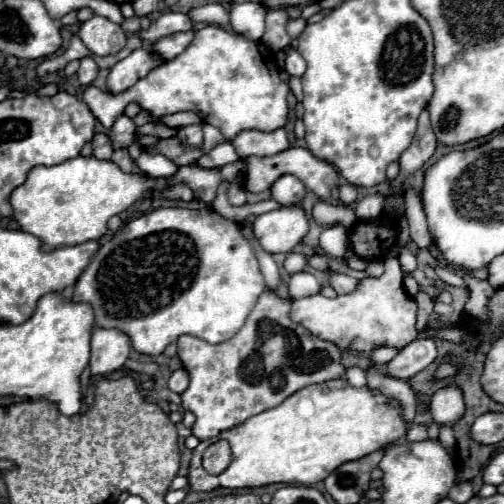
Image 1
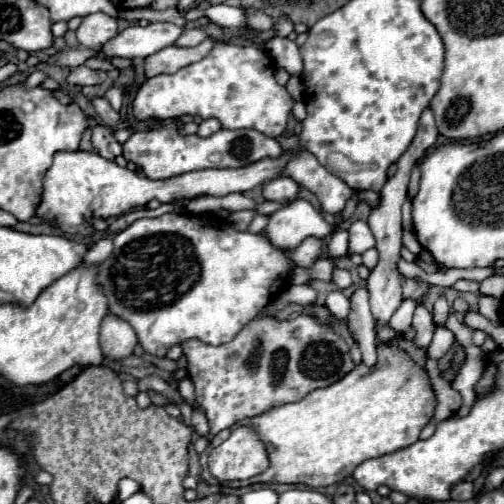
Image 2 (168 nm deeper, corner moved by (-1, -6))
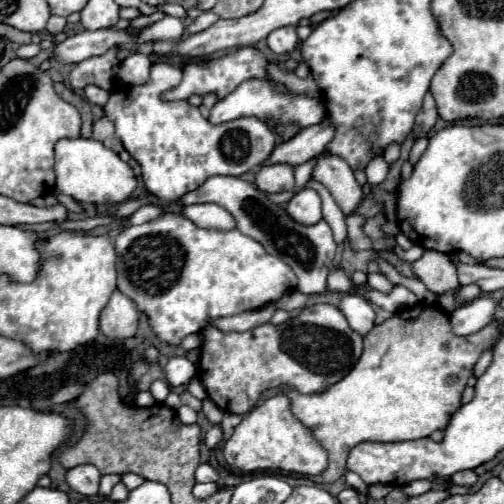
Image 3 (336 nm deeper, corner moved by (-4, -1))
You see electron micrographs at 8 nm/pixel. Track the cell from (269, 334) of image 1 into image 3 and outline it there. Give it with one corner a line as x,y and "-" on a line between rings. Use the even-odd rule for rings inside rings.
314,304
304,308
296,318
282,324
282,328
274,324
260,324
246,332
222,332
216,326
206,326
202,332
202,346
200,346
200,366
198,378
204,384
208,398
226,412
232,414
246,414
250,412
260,396
270,388
290,386
300,394
316,394
326,390
328,386
342,380
358,362
362,354
362,336
356,334
344,314
330,304

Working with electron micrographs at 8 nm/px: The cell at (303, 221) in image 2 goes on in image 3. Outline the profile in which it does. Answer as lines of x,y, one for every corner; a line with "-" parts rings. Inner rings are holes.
300,190
286,206
288,216
304,226
312,226
322,220
320,196
314,190

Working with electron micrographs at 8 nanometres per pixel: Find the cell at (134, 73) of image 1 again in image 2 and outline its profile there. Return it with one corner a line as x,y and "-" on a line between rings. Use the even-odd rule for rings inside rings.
207,37
197,47
165,47
159,53
153,53
147,57
145,63
145,77
155,77
161,73
175,73
177,69
183,69
195,61
201,61
217,43
219,39

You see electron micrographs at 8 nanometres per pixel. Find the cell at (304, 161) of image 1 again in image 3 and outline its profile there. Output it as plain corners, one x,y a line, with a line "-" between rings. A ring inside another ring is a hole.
318,156
318,162
312,170
312,178
322,182
330,190
344,216
352,214
356,206
362,202
364,192
358,186
354,172
338,156

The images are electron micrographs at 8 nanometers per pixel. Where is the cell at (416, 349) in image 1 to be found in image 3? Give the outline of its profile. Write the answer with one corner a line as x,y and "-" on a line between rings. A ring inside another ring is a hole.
486,296
486,298
478,298
458,310
450,312
452,334
468,336
468,334
478,332
492,320
494,308
496,308
496,302
490,296

